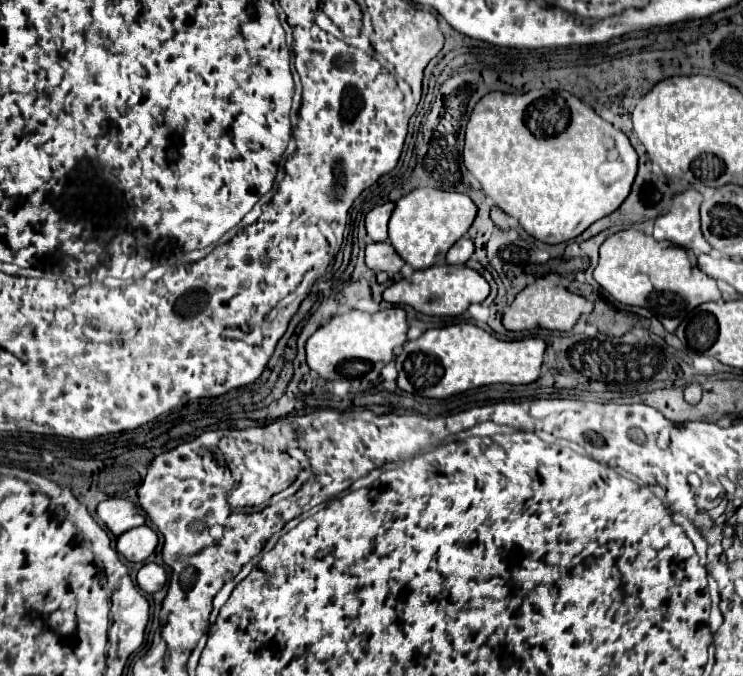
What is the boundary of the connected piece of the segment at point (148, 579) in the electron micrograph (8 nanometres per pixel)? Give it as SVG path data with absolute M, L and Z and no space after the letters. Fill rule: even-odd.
M148 562L138 570L136 582L144 592L152 594L152 592L158 592L166 584L166 572L164 572L162 566L158 566L154 562Z

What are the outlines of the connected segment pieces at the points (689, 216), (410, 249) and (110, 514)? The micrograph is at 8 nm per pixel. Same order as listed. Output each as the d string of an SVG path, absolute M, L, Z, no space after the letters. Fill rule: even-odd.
M696 190L674 194L668 214L656 218L654 222L654 238L668 240L676 246L692 250L694 254L708 254L712 248L700 230L700 204L702 194Z
M416 188L396 202L388 224L388 236L402 260L414 270L444 264L450 246L460 240L476 218L476 204L466 194L436 188Z
M108 498L108 500L100 502L98 518L106 524L106 528L114 536L120 536L126 530L146 524L146 514L136 504L132 504L130 500L124 500L124 498Z

